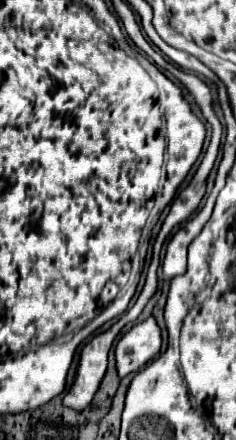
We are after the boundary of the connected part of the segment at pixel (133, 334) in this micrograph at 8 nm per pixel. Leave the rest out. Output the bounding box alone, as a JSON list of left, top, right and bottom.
[116,316,162,378]

